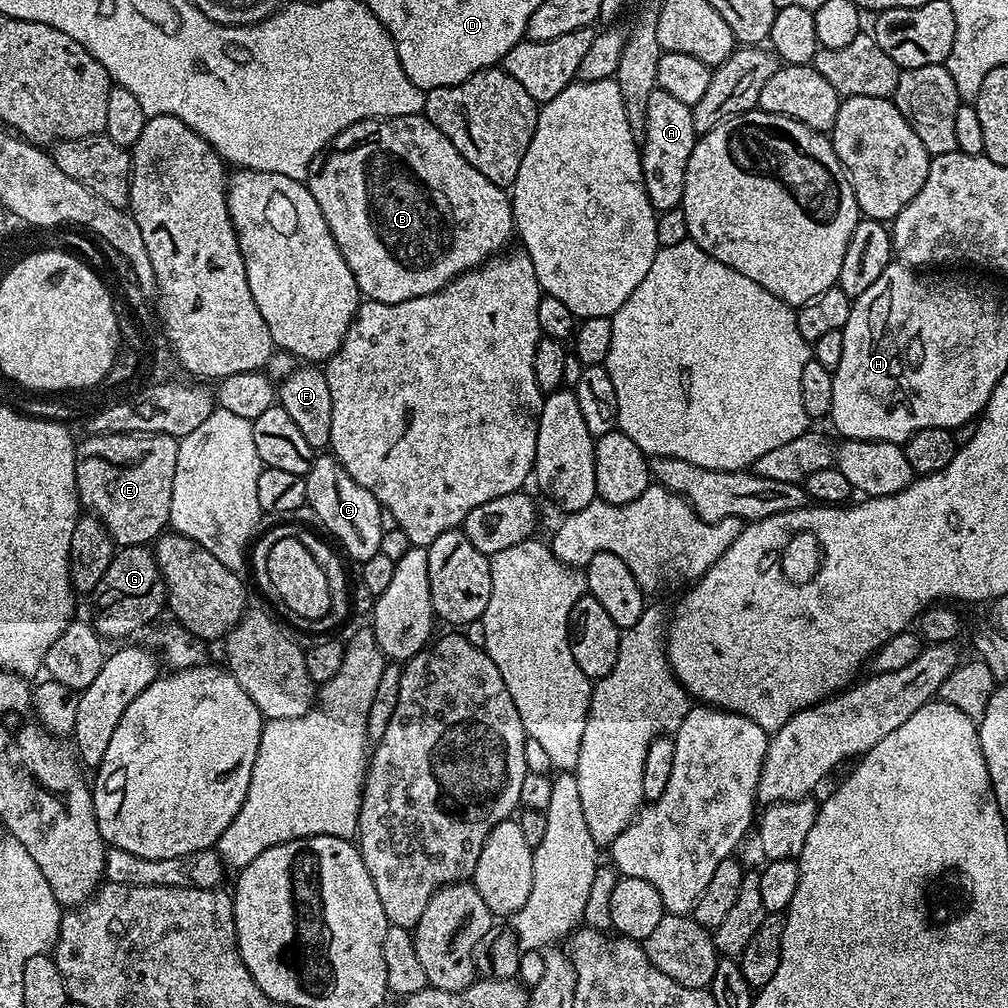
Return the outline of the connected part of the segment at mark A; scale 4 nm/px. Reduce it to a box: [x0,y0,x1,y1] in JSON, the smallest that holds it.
[640,87,697,213]

